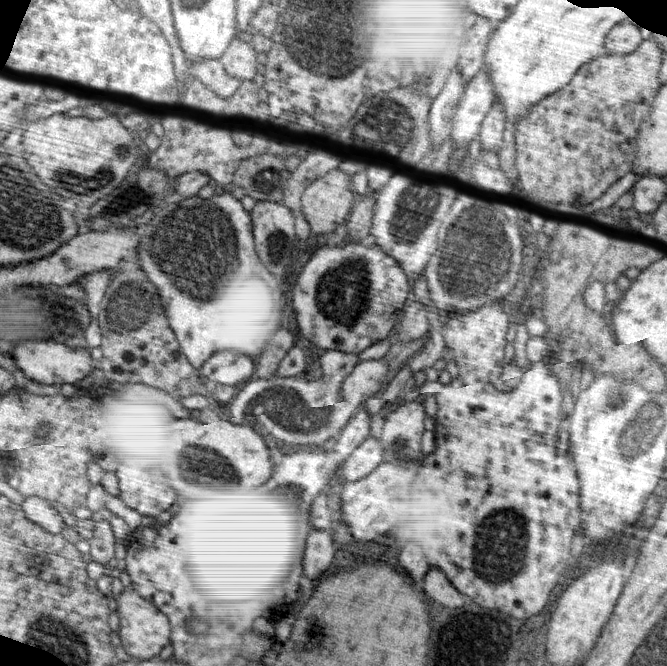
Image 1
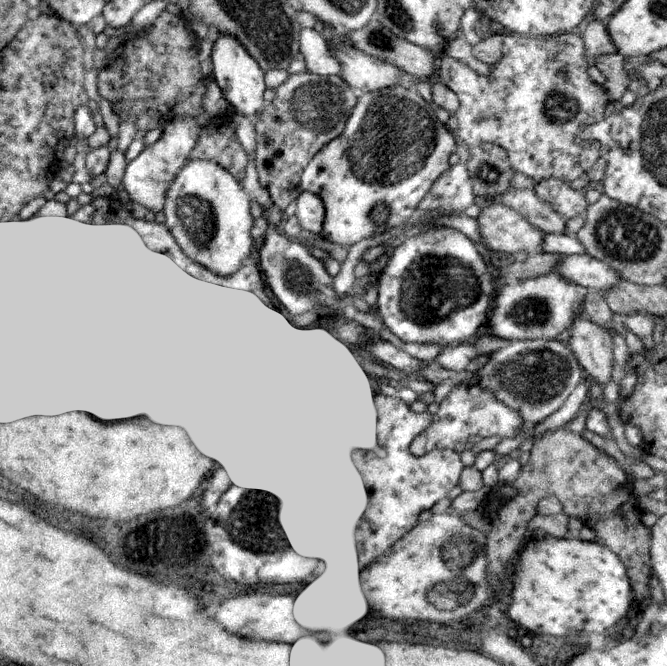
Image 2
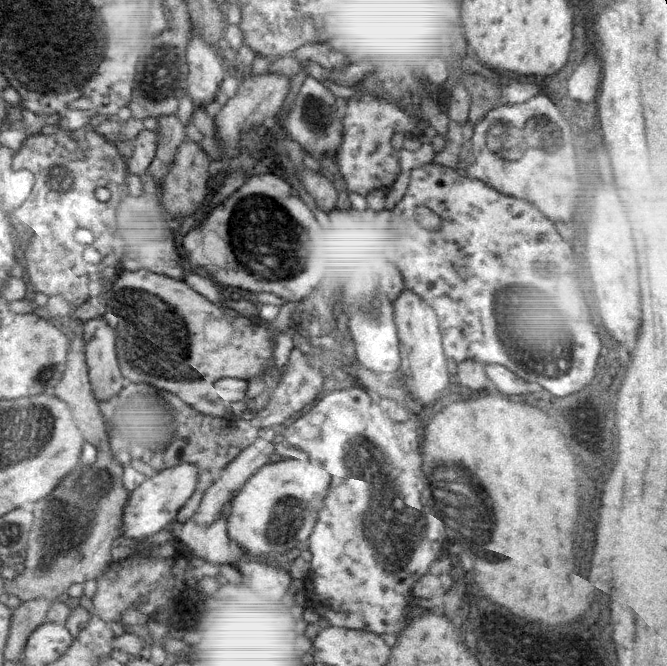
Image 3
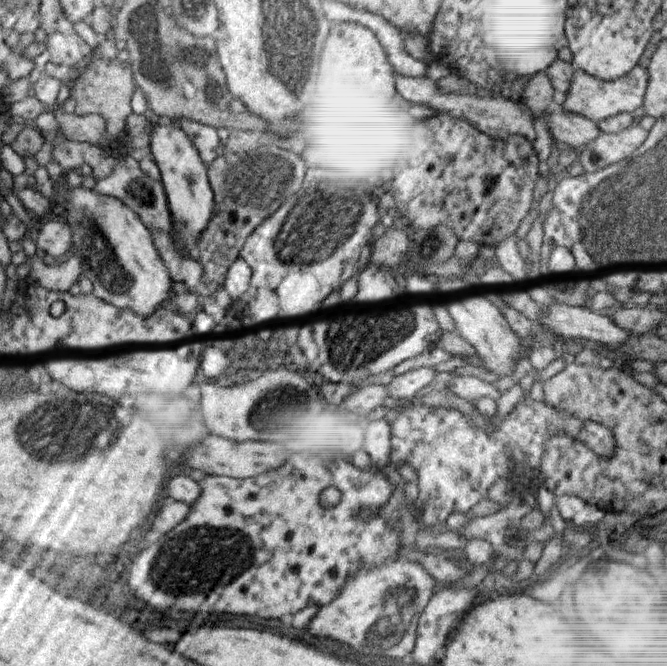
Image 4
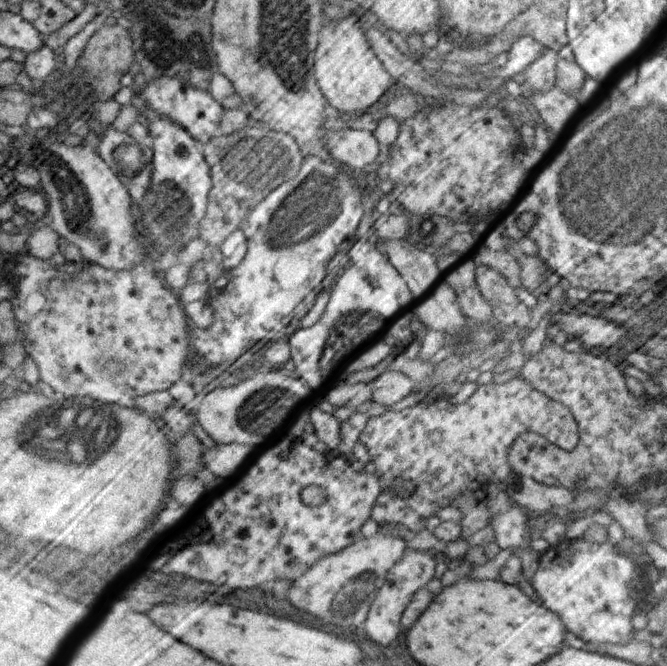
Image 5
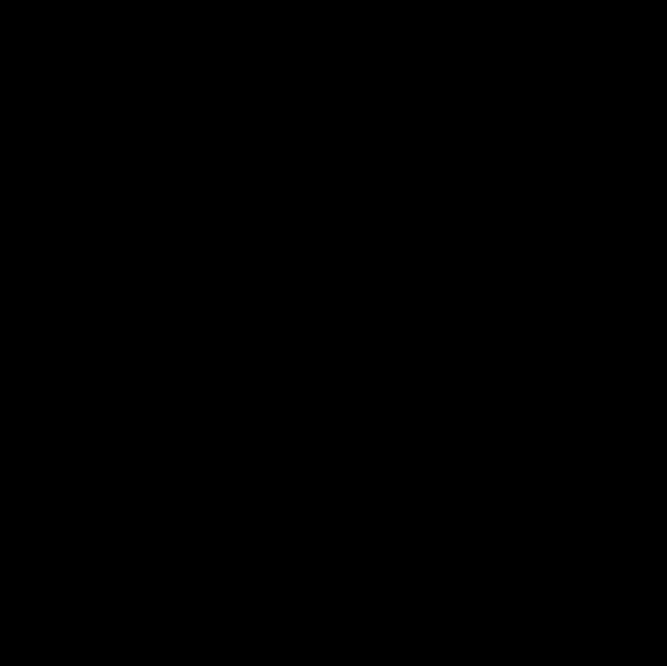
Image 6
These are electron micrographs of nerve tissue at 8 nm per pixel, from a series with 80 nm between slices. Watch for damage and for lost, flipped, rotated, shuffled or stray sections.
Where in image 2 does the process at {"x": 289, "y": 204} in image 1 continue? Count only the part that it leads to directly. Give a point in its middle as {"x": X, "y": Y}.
{"x": 524, "y": 201}

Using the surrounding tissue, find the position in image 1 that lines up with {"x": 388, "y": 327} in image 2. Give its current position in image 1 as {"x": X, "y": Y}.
{"x": 361, "y": 353}

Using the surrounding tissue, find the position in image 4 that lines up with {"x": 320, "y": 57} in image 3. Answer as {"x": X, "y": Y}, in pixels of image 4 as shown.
{"x": 526, "y": 435}

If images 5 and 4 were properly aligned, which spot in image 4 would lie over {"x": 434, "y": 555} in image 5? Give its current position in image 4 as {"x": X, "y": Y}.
{"x": 474, "y": 576}

